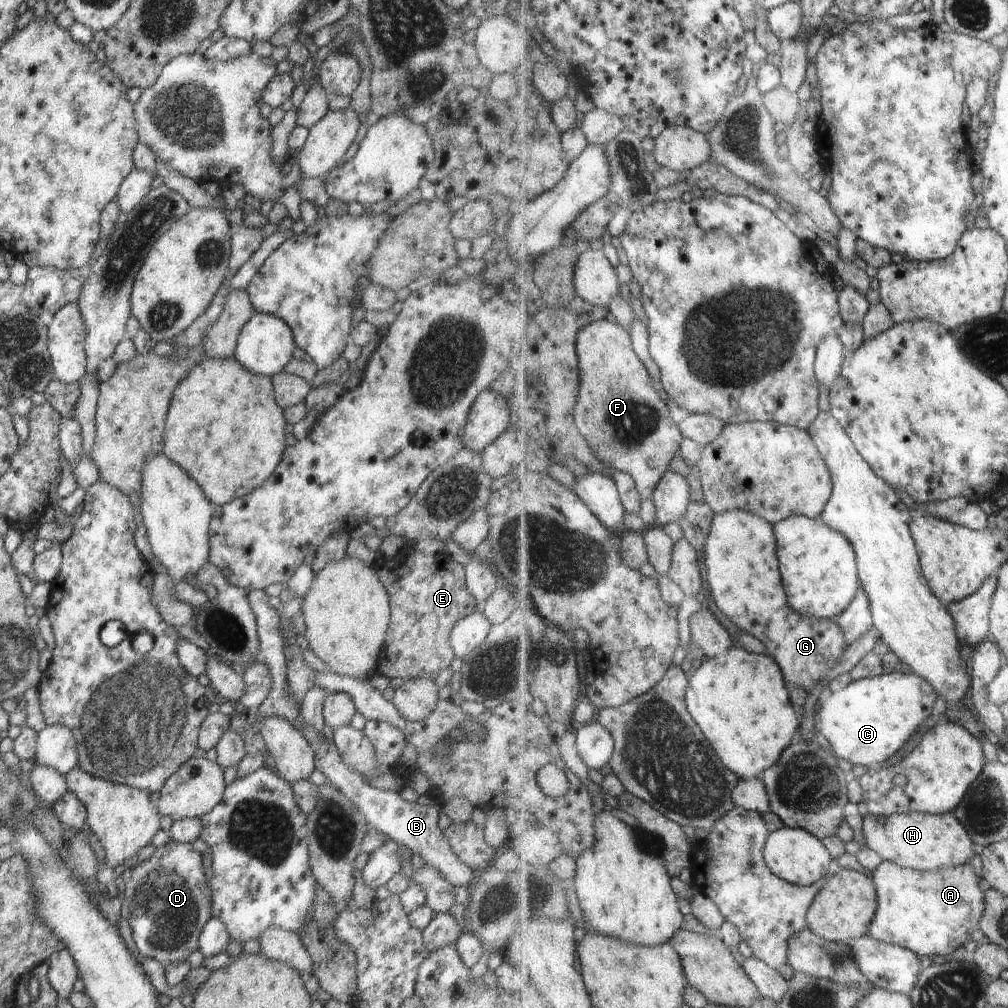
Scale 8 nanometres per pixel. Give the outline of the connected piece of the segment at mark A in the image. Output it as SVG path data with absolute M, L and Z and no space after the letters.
M883 861L874 871L873 877L879 889L879 911L869 935L880 942L910 948L920 956L949 958L960 946L972 940L973 932L981 929L981 922L987 911L988 886L974 871L972 864L920 871L892 861Z

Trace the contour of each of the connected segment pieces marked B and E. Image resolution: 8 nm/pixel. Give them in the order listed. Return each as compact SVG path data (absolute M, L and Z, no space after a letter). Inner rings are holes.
M302 714L298 716L300 720L300 730L304 740L308 742L308 746L314 752L314 766L322 774L326 780L334 787L338 788L346 798L350 798L350 802L358 808L366 818L368 827L374 827L378 832L382 832L390 839L394 840L400 846L406 846L413 854L418 854L426 864L434 866L440 874L449 880L455 888L462 887L471 889L475 883L477 873L472 871L470 867L458 860L458 856L452 852L446 837L438 828L439 808L429 805L420 805L419 803L411 803L405 801L396 792L388 792L371 787L367 781L358 772L354 772L335 749L335 744L327 740L324 734L318 734L314 728L310 728L302 719Z
M407 544L394 558L385 558L377 555L372 564L378 580L386 589L390 599L390 624L386 632L384 651L379 654L376 672L388 676L388 678L400 678L403 680L428 676L434 678L442 670L446 670L452 660L454 651L450 644L450 632L452 626L477 610L474 596L468 592L465 581L465 570L461 563L456 562L446 552L436 554L422 554L415 551Z

